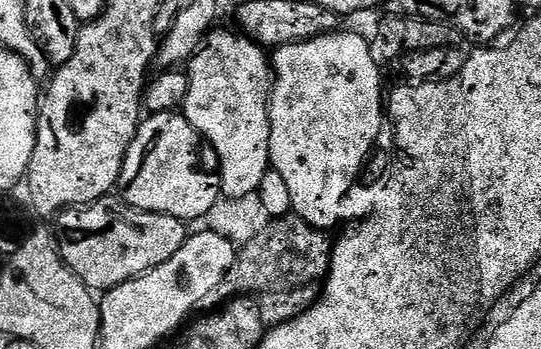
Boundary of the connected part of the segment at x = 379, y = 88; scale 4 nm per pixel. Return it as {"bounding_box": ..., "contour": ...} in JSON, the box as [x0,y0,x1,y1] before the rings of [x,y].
{"bounding_box":[271,31,385,230],"contour":[[[343,31],[326,32],[324,36],[296,44],[282,44],[273,52],[271,168],[285,178],[294,215],[324,230],[331,230],[338,222],[338,204],[346,198],[363,163],[370,158],[383,132],[383,112],[385,116],[385,88],[383,92],[383,80],[379,77],[381,66],[373,62],[368,37]]]}

